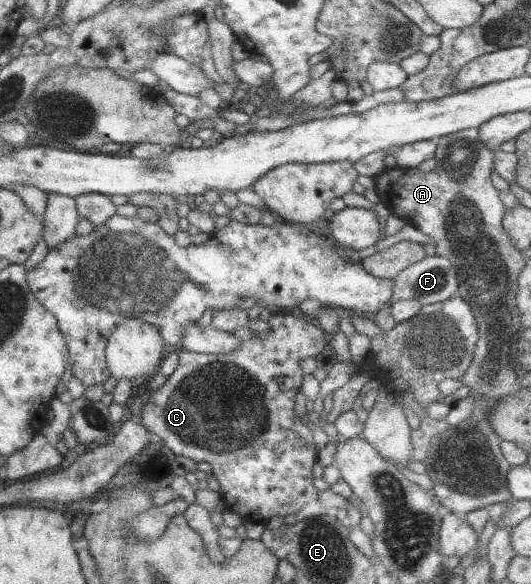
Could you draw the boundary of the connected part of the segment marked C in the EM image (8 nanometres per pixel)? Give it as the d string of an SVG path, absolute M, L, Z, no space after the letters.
M299 312L277 313L269 317L269 331L265 334L253 332L253 337L247 341L241 341L235 351L225 354L199 354L198 352L181 349L178 353L179 365L177 369L167 377L167 381L155 391L150 391L149 398L145 401L141 411L140 422L143 428L147 428L152 436L161 438L162 446L176 457L185 456L194 462L207 462L211 466L211 474L219 482L220 494L225 511L235 512L241 516L251 516L255 522L266 523L273 516L281 515L283 518L293 512L298 512L314 499L316 488L313 486L313 465L319 460L318 452L313 442L313 431L309 429L307 421L301 419L295 411L297 393L301 390L303 382L303 370L301 360L303 358L315 357L325 348L328 343L325 339L325 331L318 325L317 321L301 316Z

